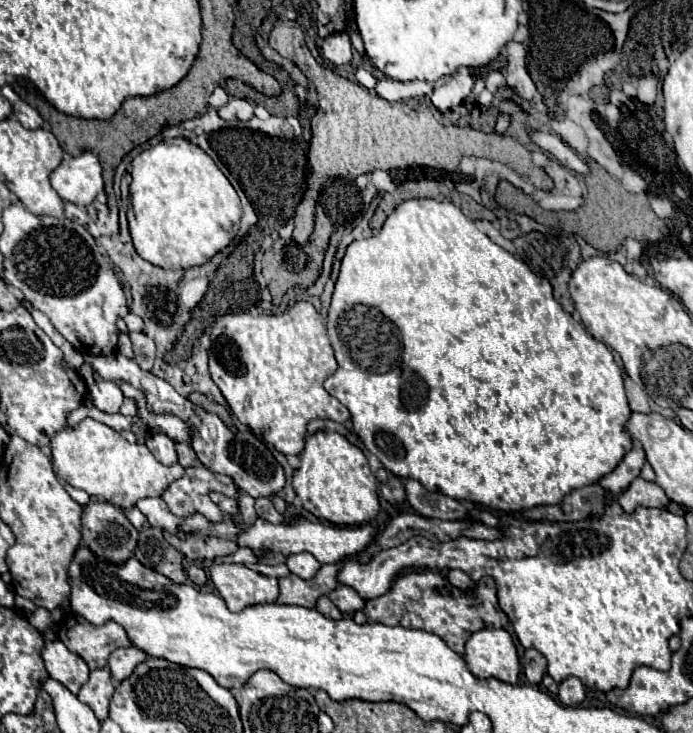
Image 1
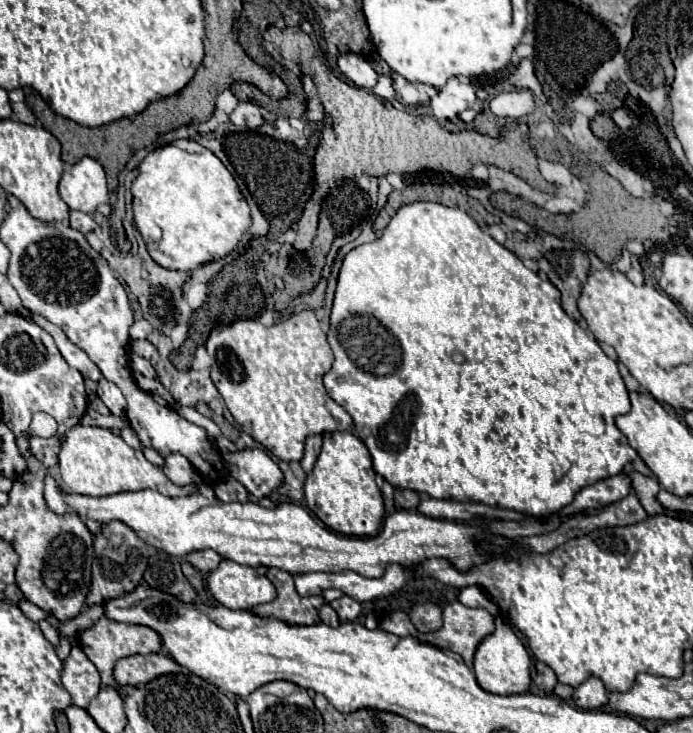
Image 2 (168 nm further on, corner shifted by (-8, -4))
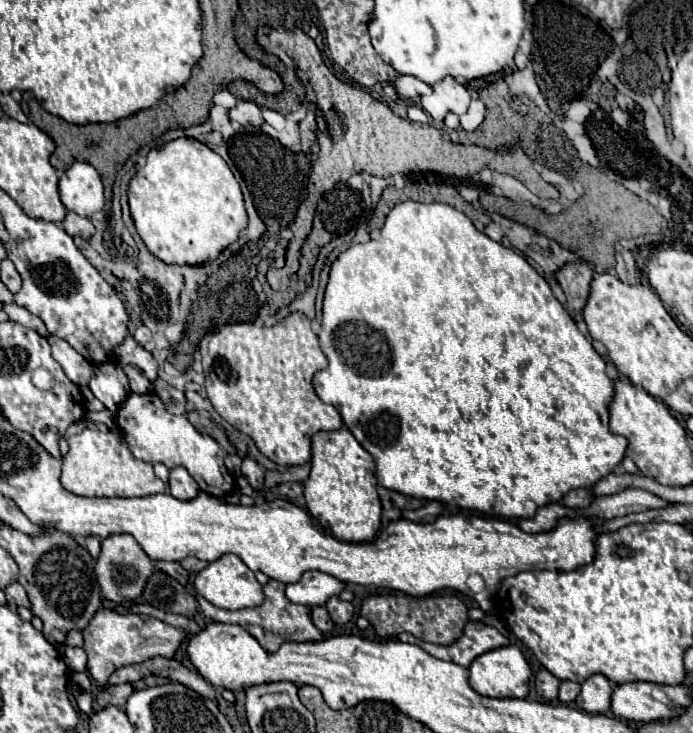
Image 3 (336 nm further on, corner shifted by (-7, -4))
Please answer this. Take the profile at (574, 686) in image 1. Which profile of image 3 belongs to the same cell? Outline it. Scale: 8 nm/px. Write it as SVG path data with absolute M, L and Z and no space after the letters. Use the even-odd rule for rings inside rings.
M591 675L581 685L581 693L575 699L575 705L589 713L607 713L611 707L613 685L605 675Z

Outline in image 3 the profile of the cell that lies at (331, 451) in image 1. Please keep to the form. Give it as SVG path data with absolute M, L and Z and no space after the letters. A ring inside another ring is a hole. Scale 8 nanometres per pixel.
M347 427L337 431L319 431L313 435L311 475L303 483L303 489L309 513L337 539L363 543L377 535L381 525L381 501L377 495L375 461Z

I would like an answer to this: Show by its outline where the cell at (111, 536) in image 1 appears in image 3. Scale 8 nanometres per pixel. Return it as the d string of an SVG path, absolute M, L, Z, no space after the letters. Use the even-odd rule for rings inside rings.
M109 535L107 539L101 541L101 553L95 561L95 575L101 587L103 599L113 603L135 601L141 595L151 573L153 573L151 559L145 555L145 551L131 535Z

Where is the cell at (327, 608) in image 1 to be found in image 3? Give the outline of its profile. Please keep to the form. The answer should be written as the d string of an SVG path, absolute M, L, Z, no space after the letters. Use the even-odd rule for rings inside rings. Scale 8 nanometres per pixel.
M313 607L311 609L311 619L313 619L313 623L323 631L323 633L329 633L329 631L333 631L333 621L331 621L331 617L329 617L329 611L327 611L327 607Z

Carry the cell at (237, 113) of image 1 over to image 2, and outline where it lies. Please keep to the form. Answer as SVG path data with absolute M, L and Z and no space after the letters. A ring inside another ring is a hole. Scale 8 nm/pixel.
M238 103L238 107L230 113L230 121L234 125L244 125L244 127L260 127L264 123L260 115L260 107L256 103Z

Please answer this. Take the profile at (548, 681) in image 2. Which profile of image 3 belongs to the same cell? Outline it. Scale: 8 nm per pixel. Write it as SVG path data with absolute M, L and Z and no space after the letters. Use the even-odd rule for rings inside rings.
M541 669L535 675L535 689L541 697L545 697L547 701L557 701L557 689L559 689L559 679L555 675L551 675L547 669Z

